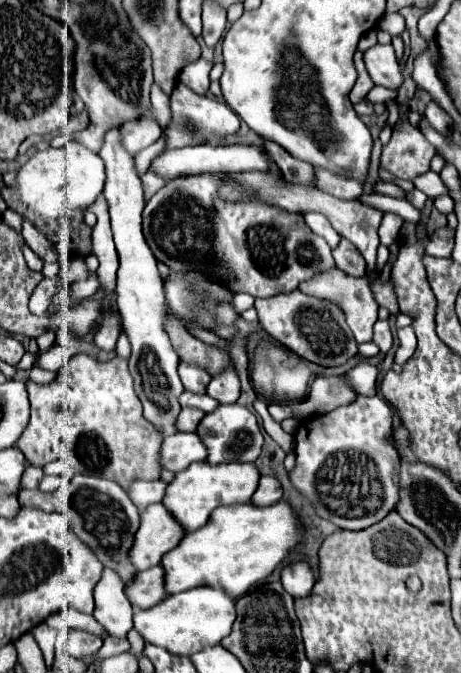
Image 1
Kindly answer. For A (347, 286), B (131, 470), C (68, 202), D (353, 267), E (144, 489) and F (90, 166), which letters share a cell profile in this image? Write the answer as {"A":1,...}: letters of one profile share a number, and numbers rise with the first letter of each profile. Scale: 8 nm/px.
{"A":1,"B":2,"C":3,"D":4,"E":5,"F":3}

